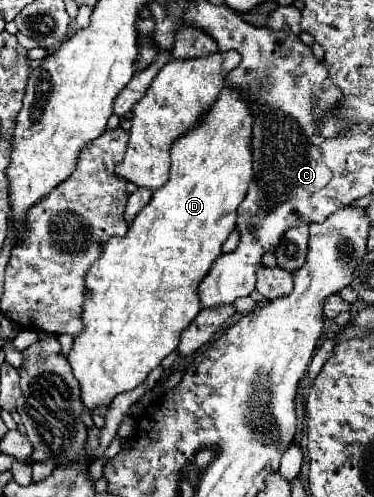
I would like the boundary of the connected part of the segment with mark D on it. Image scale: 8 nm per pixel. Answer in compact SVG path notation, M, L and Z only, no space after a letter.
M224 84L220 98L202 122L172 144L170 180L152 194L148 206L134 218L124 238L110 238L104 244L100 258L84 276L84 330L74 338L72 350L66 356L72 374L80 384L80 400L88 410L110 406L114 396L134 390L160 362L176 350L180 332L194 322L200 312L198 284L208 274L212 262L222 254L222 244L236 226L236 208L244 200L252 178L250 160L250 128L252 114L246 98Z

